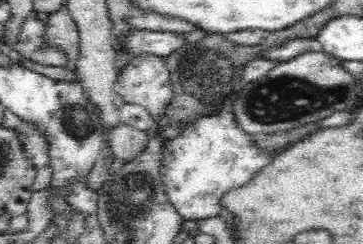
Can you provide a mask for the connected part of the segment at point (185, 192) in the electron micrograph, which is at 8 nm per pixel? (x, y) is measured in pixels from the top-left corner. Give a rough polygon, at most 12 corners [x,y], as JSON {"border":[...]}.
{"border":[[231,111],[164,141],[160,177],[184,219],[214,213],[279,152]]}

